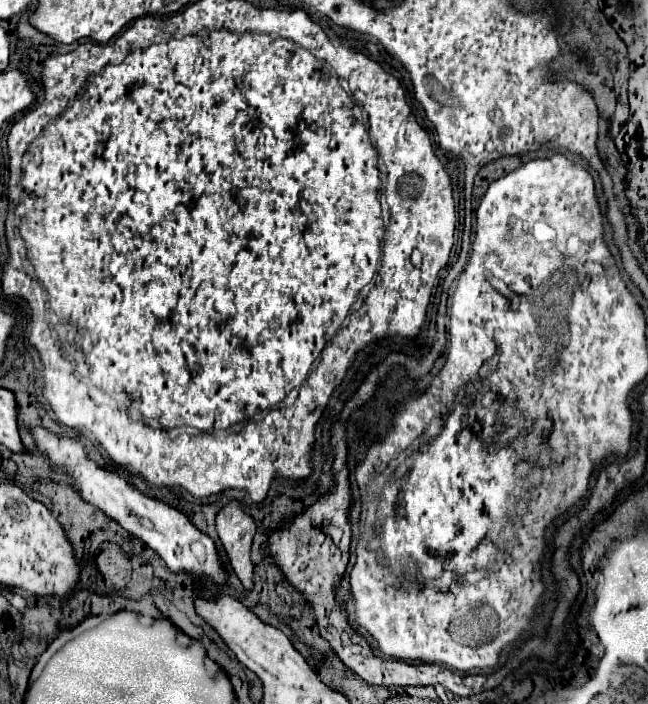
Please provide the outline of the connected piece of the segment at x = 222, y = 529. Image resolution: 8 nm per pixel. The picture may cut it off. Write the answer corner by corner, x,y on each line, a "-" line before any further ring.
237,501
227,503
219,515
217,515
217,535
219,541
227,553
229,565
235,571
235,575
239,577
239,581
243,583
245,591
253,589
253,563
251,563
251,543
253,543
253,535
255,535
255,521
253,517
249,517
247,513
243,513
243,509
239,507

